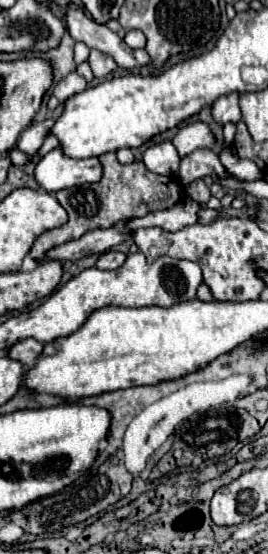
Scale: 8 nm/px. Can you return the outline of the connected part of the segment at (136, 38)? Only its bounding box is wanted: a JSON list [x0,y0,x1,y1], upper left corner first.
[124,30,146,48]

